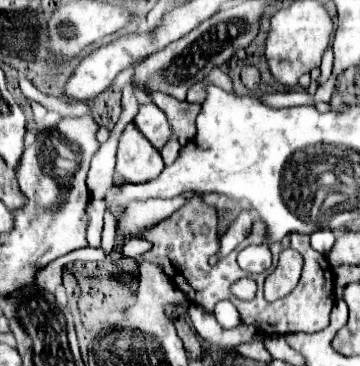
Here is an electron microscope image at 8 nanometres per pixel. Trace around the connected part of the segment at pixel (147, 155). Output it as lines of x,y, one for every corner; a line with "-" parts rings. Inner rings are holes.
128,124
118,140
116,174
128,182
148,182
164,170
160,152
142,136
142,132

